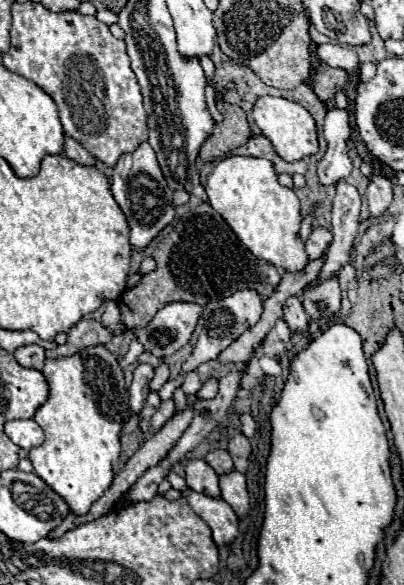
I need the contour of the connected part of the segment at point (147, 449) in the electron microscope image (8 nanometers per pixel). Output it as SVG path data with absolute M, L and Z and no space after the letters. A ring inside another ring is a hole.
M188 394L186 396L186 400L188 400L188 406L186 406L186 410L182 410L182 412L176 412L160 430L156 430L152 436L148 436L146 438L146 442L136 450L136 454L126 462L126 466L124 466L124 470L120 470L116 476L114 476L114 482L112 482L112 486L104 492L104 496L100 496L92 506L90 506L90 510L86 512L86 516L78 516L78 514L68 514L68 518L64 518L64 522L52 532L52 538L58 538L58 536L54 536L54 534L64 534L64 532L68 532L68 530L72 530L72 528L76 528L76 526L80 526L80 524L84 524L84 522L90 522L90 520L96 520L96 518L100 518L100 516L104 516L104 514L108 514L110 510L112 510L112 506L114 506L114 502L146 472L146 470L150 470L150 468L154 468L160 460L164 460L166 458L166 454L174 448L174 444L180 440L180 436L184 434L184 430L190 426L190 422L192 422L192 418L194 418L194 406L196 406L196 402L198 402L198 396L196 394Z

